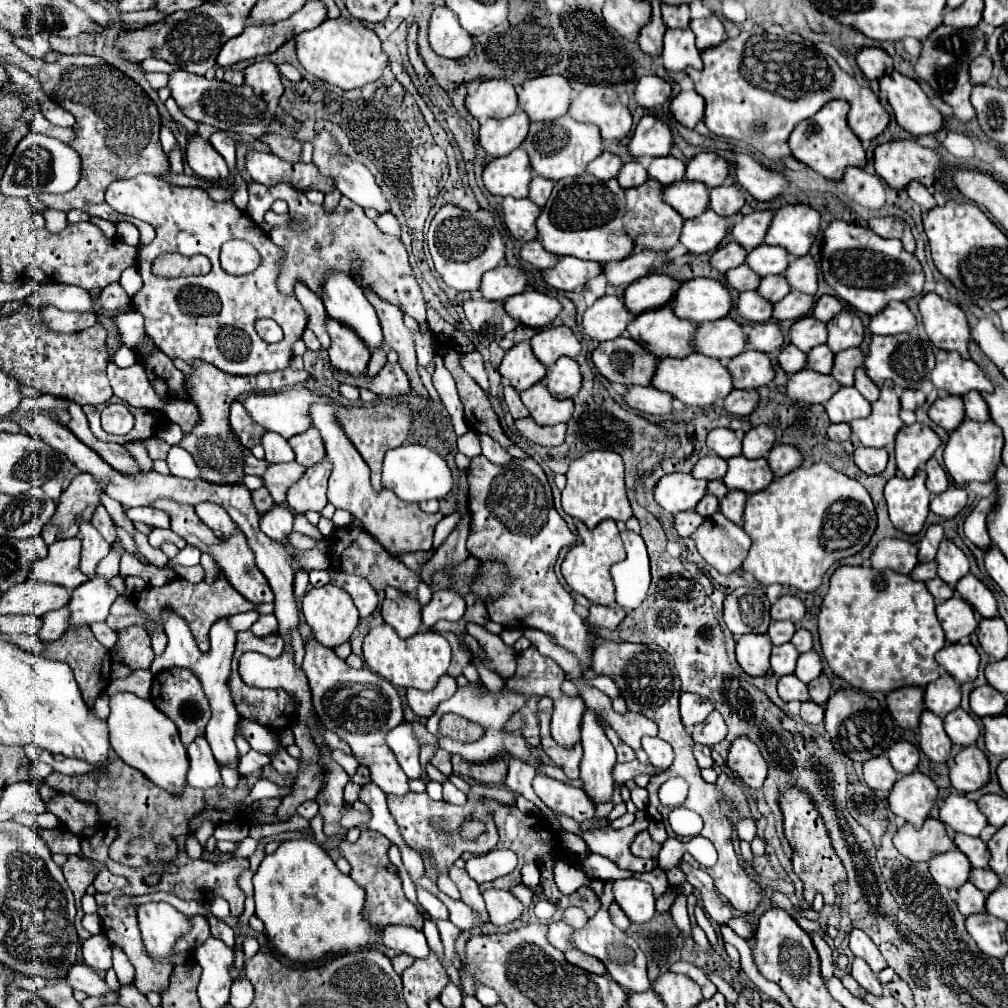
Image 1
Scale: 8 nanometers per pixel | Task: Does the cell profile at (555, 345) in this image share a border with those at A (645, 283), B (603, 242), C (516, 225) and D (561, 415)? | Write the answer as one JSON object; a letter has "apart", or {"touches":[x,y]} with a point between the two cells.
{"A":"apart","B":"apart","C":"apart","D":"apart"}

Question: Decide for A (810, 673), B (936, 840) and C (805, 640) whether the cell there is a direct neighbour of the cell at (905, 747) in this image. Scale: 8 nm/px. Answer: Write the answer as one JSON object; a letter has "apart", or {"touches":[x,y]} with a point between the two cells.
{"A":"apart","B":"apart","C":"apart"}

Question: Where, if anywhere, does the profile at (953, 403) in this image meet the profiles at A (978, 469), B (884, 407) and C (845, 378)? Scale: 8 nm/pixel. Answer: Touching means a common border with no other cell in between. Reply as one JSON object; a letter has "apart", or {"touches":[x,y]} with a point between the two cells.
{"A":{"touches":[958,425]},"B":"apart","C":"apart"}

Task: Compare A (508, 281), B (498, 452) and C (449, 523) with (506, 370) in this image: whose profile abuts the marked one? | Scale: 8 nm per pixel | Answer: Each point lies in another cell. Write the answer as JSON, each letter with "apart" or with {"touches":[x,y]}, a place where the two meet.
{"A":"apart","B":"apart","C":"apart"}

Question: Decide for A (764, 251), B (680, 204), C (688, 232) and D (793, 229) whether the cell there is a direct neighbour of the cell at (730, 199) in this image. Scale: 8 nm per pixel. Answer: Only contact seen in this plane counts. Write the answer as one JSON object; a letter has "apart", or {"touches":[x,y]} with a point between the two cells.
{"A":"apart","B":{"touches":[707,198]},"C":{"touches":[716,213]},"D":"apart"}

